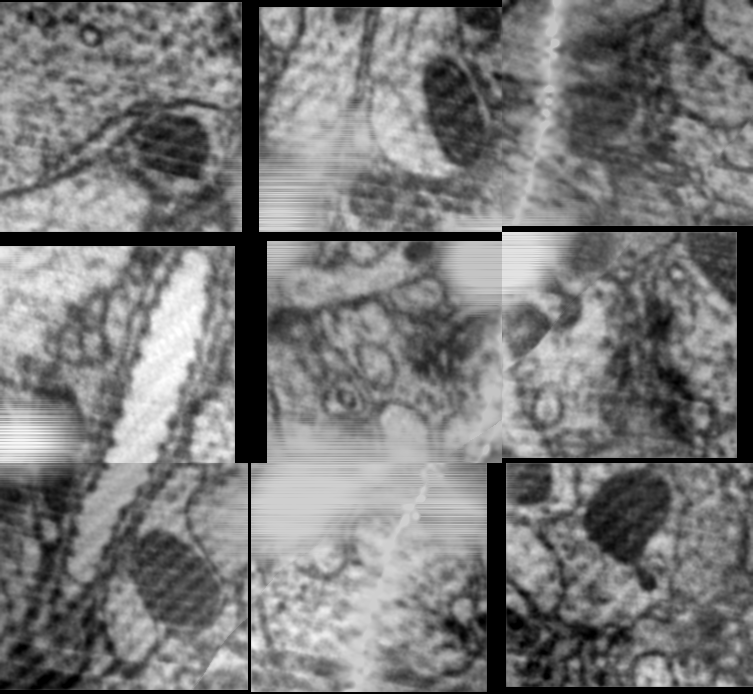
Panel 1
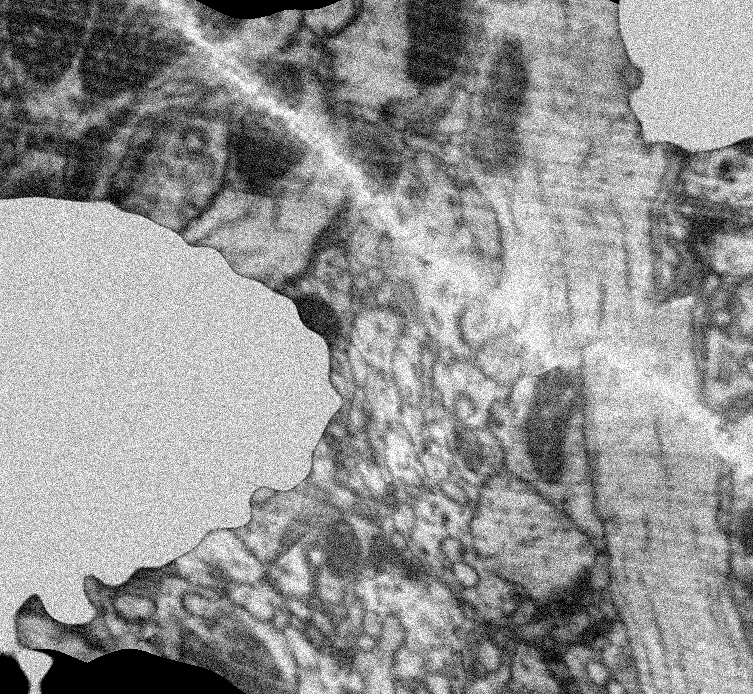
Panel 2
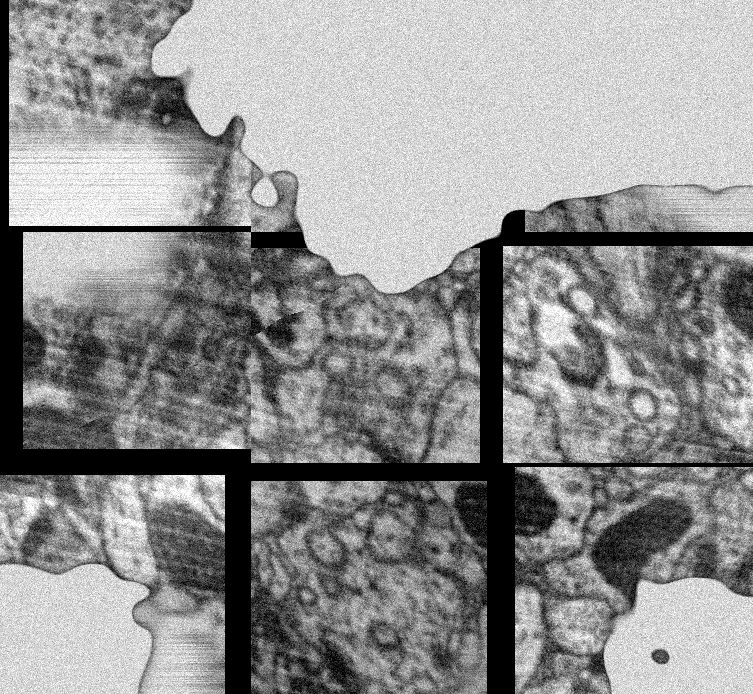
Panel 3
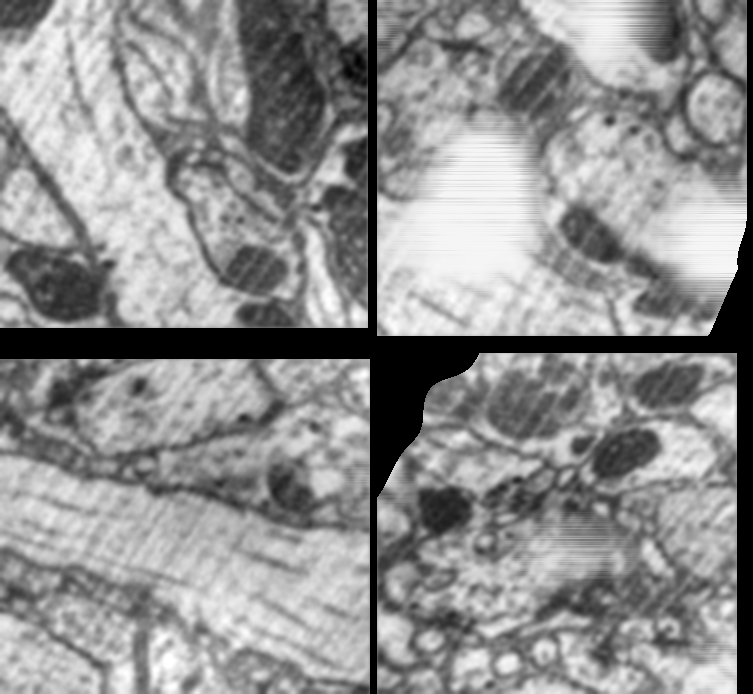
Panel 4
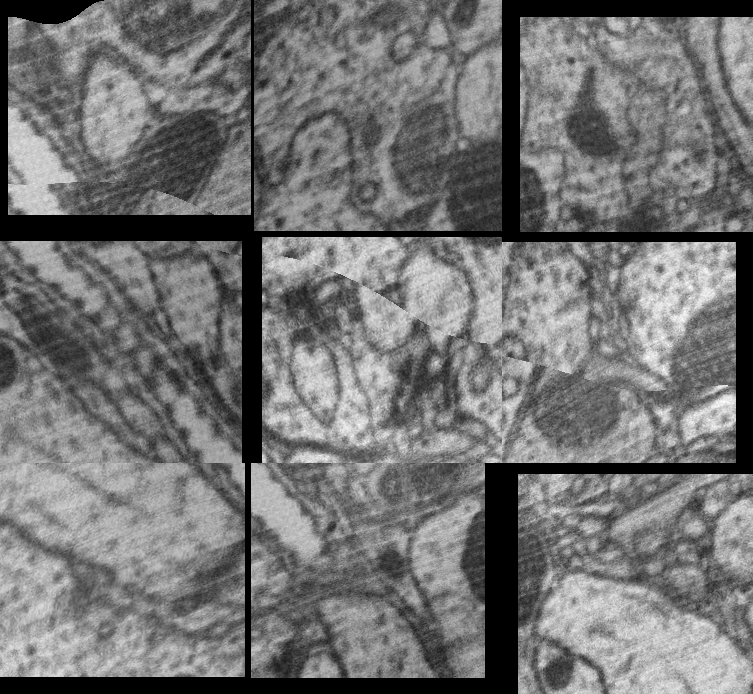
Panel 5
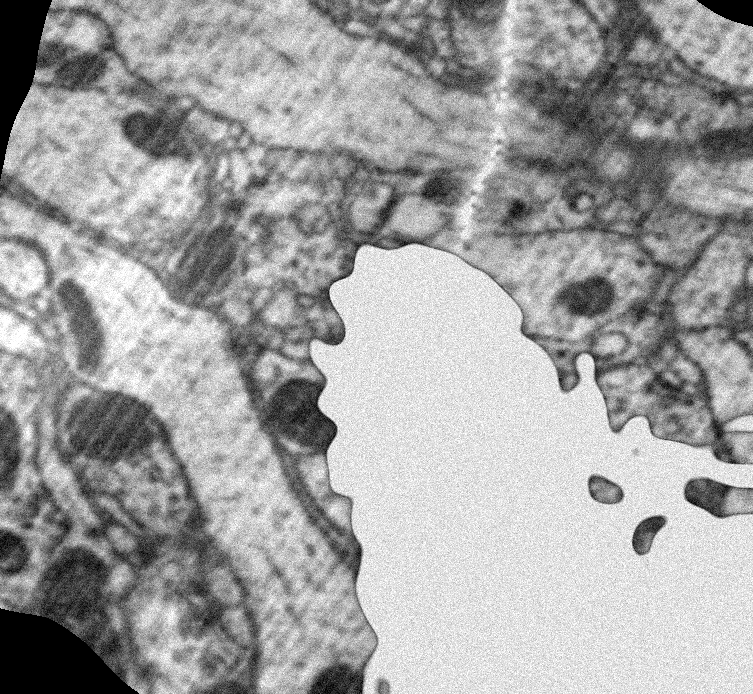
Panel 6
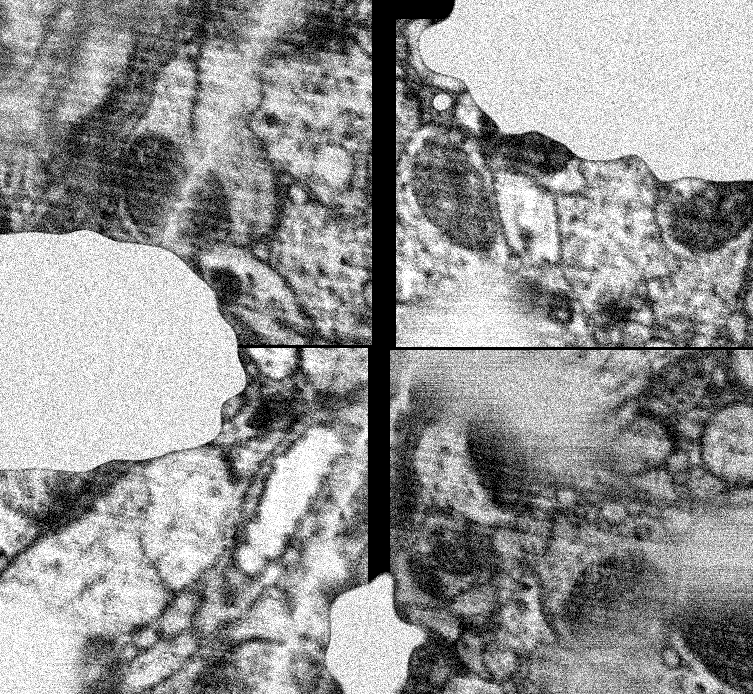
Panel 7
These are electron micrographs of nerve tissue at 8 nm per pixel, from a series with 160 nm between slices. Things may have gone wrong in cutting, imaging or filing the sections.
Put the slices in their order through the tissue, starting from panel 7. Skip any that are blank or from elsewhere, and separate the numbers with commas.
7, 5, 1, 3, 6, 4, 2

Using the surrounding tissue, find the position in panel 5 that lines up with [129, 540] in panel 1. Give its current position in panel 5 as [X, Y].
[86, 208]

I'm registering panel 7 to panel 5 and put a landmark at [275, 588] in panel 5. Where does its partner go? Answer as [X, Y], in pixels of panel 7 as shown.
[249, 456]

